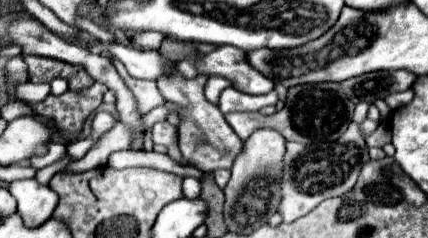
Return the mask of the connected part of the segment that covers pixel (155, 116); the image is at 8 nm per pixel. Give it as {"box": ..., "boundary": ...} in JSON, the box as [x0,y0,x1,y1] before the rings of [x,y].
{"box":[144,104,174,132],"boundary":[[[166,104],[166,106],[162,106],[162,108],[154,108],[154,110],[150,110],[146,116],[144,116],[144,132],[150,128],[150,126],[154,126],[156,122],[160,122],[160,120],[166,120],[166,110],[174,110],[174,104]]]}

